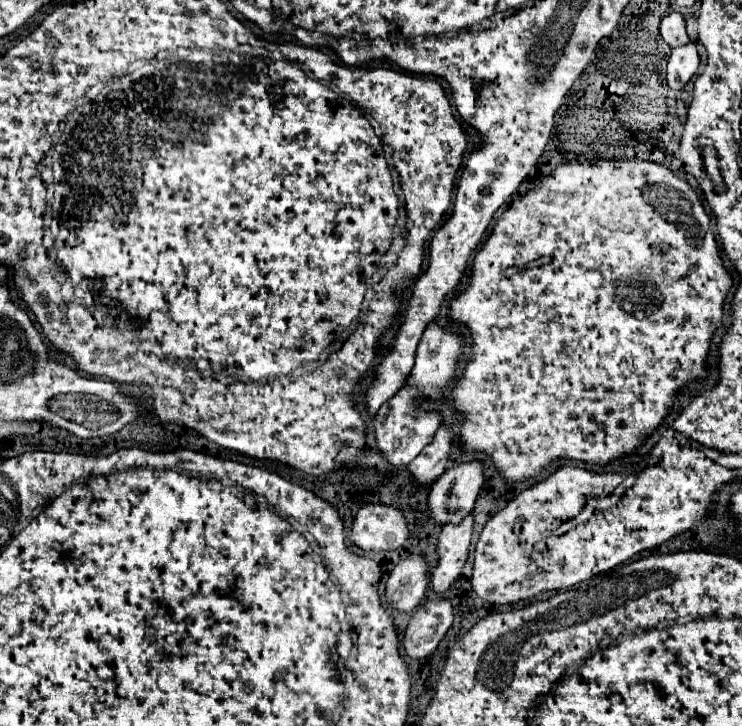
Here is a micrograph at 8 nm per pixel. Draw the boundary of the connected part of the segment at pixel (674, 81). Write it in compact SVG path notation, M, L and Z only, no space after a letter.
M694 42L674 48L668 58L668 86L674 90L684 88L688 80L696 74L698 66L700 66L700 56Z

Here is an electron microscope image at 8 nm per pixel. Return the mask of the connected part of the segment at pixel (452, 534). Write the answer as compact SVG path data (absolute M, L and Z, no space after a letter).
M468 514L460 524L446 524L440 532L438 542L438 566L432 570L432 590L436 594L450 588L460 576L470 550L474 514Z

